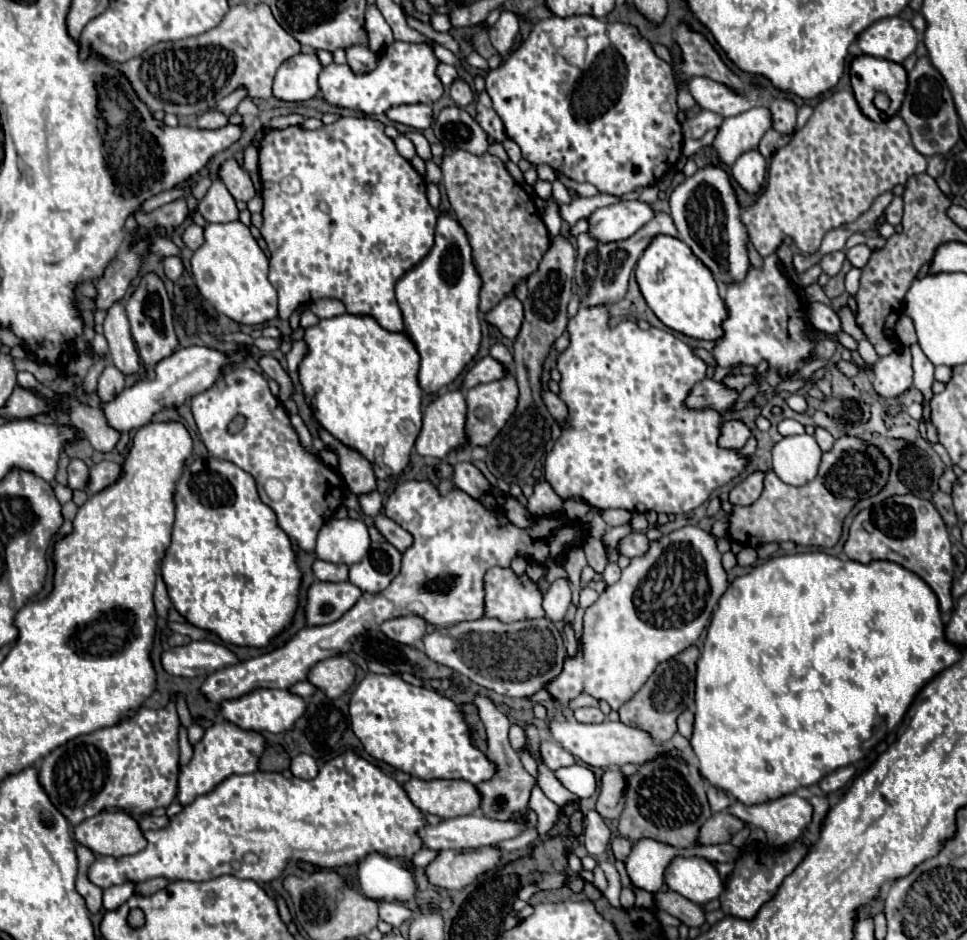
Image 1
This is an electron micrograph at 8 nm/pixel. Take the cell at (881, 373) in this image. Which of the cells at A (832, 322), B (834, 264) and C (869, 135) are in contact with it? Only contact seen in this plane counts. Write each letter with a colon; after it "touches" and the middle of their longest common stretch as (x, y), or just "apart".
A: apart
B: apart
C: apart

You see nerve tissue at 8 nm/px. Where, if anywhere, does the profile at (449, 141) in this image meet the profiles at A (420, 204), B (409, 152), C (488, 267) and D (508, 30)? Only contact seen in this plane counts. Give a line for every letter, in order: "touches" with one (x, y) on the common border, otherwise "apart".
A: apart
B: apart
C: touches (470, 151)
D: apart

